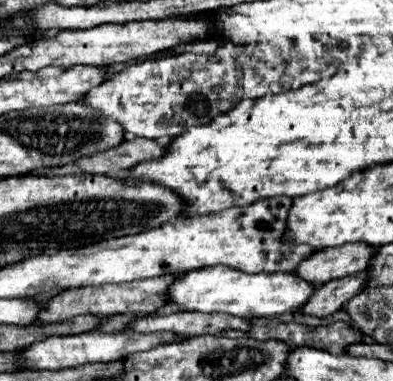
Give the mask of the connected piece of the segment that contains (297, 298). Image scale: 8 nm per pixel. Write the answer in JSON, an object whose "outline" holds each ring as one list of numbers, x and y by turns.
{"outline":[[203,267,181,275,169,287,169,303,183,307,183,311,229,313,245,319,271,317,301,309,313,295,313,283,305,283,297,273,245,273,233,267]]}

